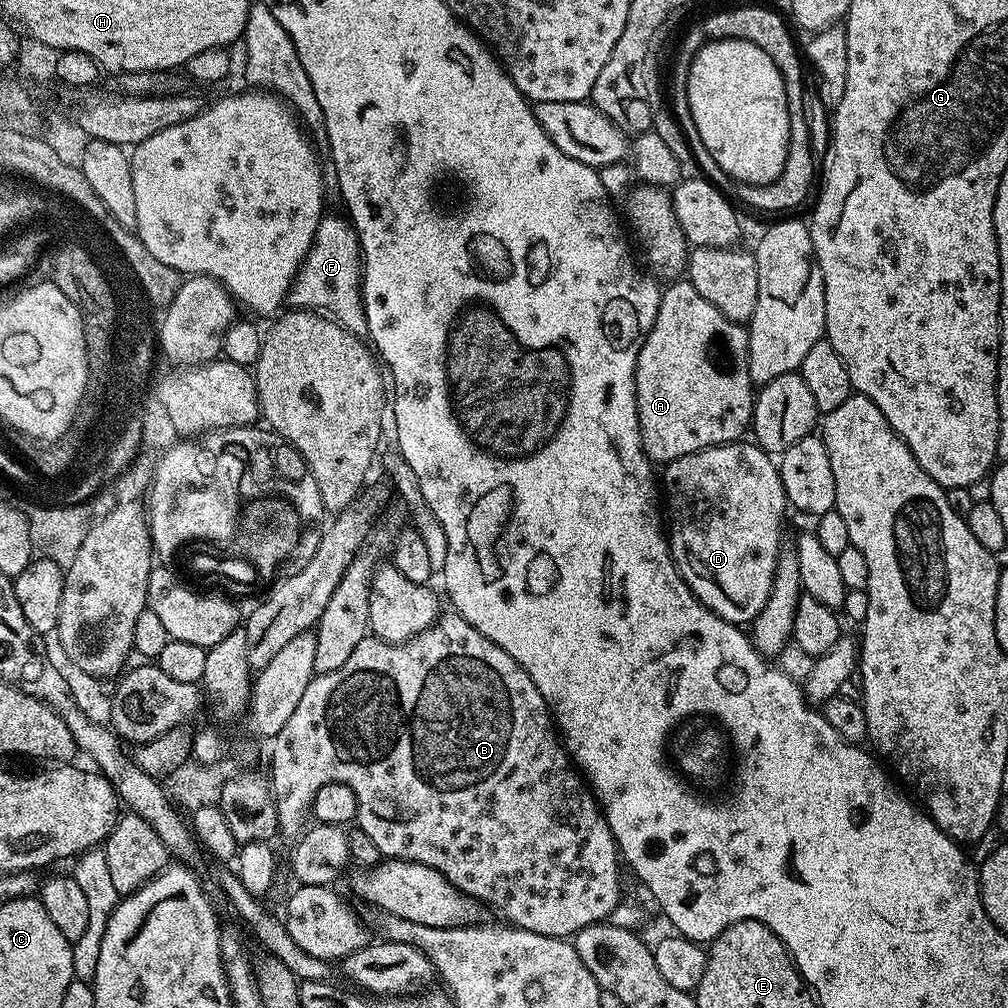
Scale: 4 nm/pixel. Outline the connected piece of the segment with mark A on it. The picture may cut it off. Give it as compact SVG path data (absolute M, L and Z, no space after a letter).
M686 278L677 279L669 288L666 288L666 294L661 295L658 314L650 334L642 342L640 353L636 359L636 405L638 406L638 426L640 427L640 437L644 453L648 459L657 465L663 466L672 460L682 458L686 454L694 454L703 448L713 448L719 444L731 444L739 441L743 432L749 431L752 423L752 405L754 403L754 385L750 378L750 366L748 365L748 330L743 324L736 324L726 314L714 310L698 290Z

